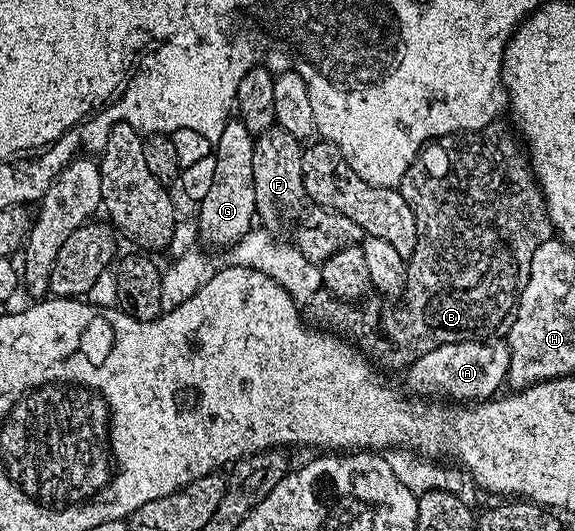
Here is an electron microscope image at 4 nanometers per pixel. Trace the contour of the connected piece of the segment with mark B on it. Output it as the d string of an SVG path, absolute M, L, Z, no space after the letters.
M495 121L484 125L479 131L464 131L456 135L444 135L441 139L435 139L423 146L418 156L414 158L414 164L406 171L402 179L400 190L404 201L412 209L416 217L416 249L408 256L405 264L406 287L404 294L404 306L410 310L410 319L414 319L414 331L418 335L426 335L426 339L434 339L434 343L459 343L460 341L490 341L501 333L509 332L514 323L514 308L518 306L518 299L522 295L524 285L530 276L530 262L532 253L544 241L548 241L554 234L554 226L546 212L546 199L542 195L542 189L538 186L538 178L534 176L534 168L530 166L527 152L523 144L516 138L509 122Z

